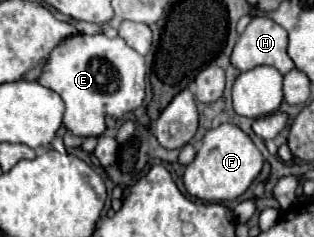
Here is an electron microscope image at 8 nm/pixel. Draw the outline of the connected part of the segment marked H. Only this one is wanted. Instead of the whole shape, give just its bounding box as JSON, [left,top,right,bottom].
[230,16,294,74]

